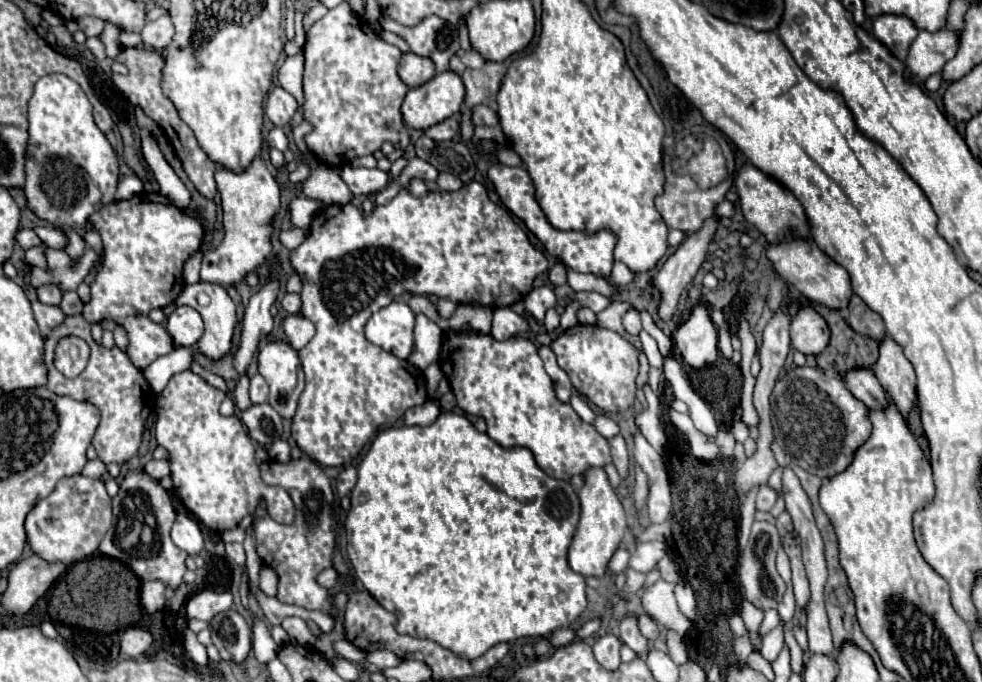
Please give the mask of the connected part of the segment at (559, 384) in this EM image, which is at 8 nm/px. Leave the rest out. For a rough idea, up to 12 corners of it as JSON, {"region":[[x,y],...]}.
{"region":[[539,346],[539,356],[555,384],[555,394],[569,404],[573,394],[569,376],[559,368],[549,346]]}

